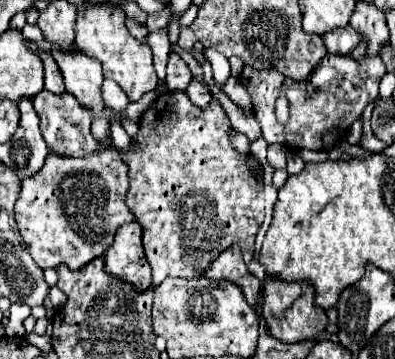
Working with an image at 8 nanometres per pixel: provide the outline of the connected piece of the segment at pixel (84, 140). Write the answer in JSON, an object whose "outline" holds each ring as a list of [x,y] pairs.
{"outline":[[[44,89],[34,97],[34,107],[40,115],[42,135],[54,153],[66,155],[66,157],[86,157],[96,151],[112,147],[112,137],[98,141],[92,135],[92,113],[84,105],[80,105],[74,95],[70,95],[70,93],[56,95],[56,93],[50,93]]]}

